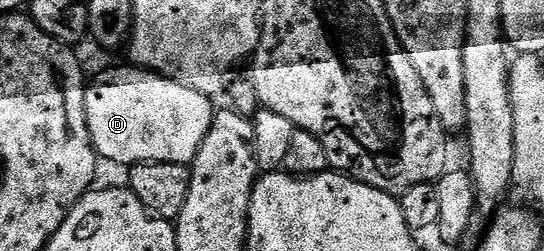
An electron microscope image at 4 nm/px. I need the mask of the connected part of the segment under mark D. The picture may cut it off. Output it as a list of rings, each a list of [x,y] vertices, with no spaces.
[[[108,69],[84,87],[86,123],[97,158],[131,167],[142,163],[191,166],[210,129],[213,98],[147,69]]]

